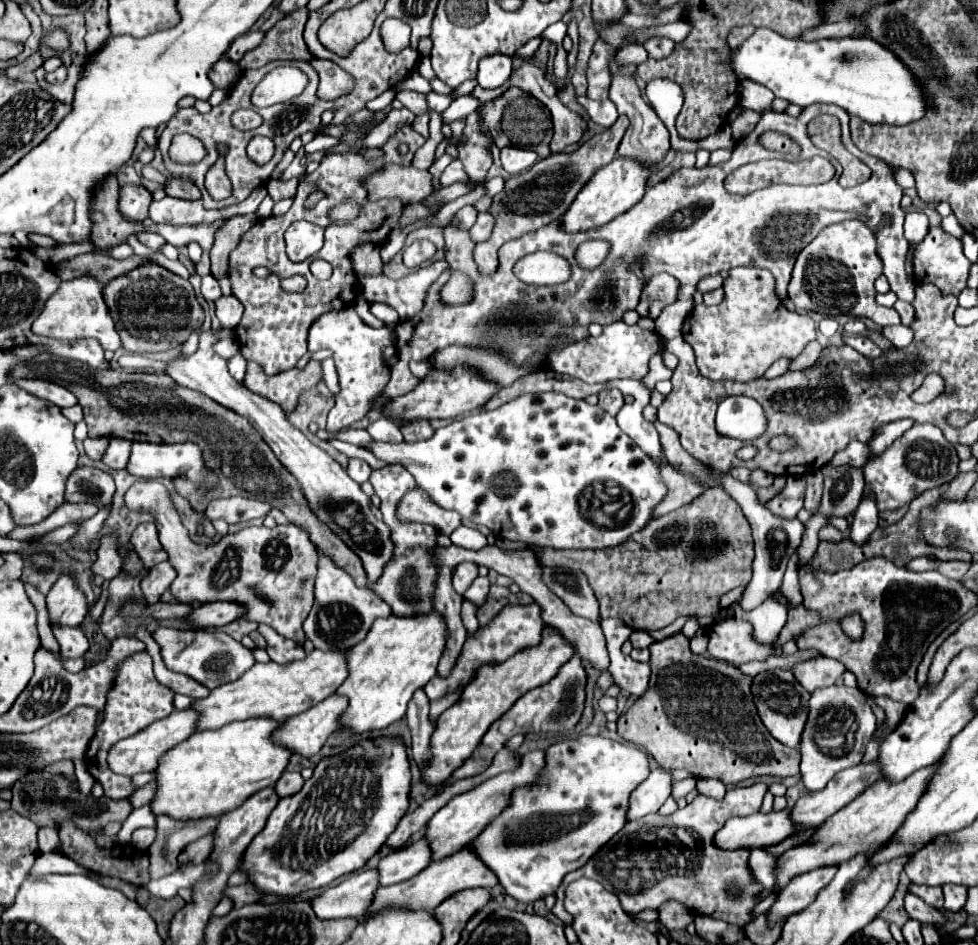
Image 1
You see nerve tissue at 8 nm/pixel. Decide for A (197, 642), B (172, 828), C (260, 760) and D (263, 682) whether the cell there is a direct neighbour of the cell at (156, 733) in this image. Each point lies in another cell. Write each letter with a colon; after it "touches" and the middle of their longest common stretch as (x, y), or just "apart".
A: apart
B: apart
C: touches (169, 749)
D: touches (195, 719)

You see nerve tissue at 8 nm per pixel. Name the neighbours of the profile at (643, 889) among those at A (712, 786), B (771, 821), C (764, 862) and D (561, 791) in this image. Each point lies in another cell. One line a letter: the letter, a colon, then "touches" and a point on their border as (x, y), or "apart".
A: touches (713, 796)
B: touches (722, 826)
C: touches (751, 873)
D: touches (589, 859)

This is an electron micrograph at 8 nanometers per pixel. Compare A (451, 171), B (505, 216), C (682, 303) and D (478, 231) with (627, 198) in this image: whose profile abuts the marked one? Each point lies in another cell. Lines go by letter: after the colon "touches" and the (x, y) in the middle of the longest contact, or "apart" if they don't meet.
A: apart
B: touches (583, 187)
C: touches (604, 224)
D: apart

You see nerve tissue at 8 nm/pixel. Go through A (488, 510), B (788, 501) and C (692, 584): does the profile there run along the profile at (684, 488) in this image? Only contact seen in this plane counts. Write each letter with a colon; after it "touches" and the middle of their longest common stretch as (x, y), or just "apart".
A: touches (663, 495)
B: apart
C: touches (680, 506)

